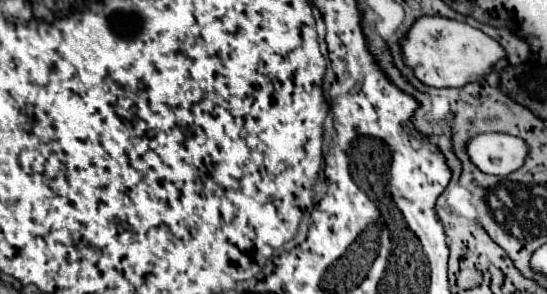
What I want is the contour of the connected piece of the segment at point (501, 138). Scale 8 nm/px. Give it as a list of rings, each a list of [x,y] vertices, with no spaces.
[[[479,133],[467,141],[471,163],[489,175],[509,175],[525,161],[525,143],[507,133]]]

